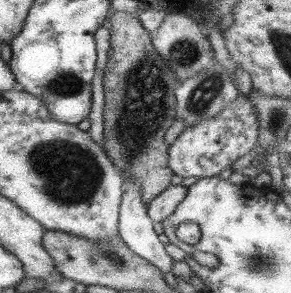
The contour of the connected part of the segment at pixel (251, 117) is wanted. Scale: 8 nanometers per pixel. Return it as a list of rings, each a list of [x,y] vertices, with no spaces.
[[[248,97],[237,98],[211,119],[182,131],[169,146],[169,167],[173,170],[173,175],[183,178],[218,176],[221,171],[231,168],[239,157],[247,155],[255,147],[259,133],[257,129],[259,129],[259,120],[255,106]]]

